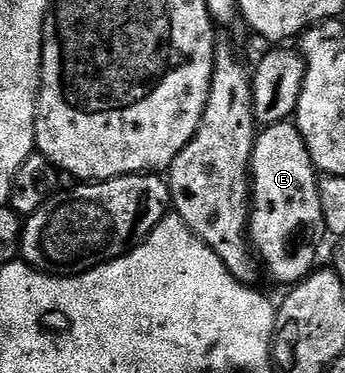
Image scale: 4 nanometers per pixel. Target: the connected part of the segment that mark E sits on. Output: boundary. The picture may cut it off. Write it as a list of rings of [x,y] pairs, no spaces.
[[[283,122],[263,127],[254,141],[254,153],[250,159],[250,218],[248,221],[248,239],[253,251],[260,257],[263,269],[270,271],[270,276],[278,284],[293,286],[305,280],[315,271],[314,264],[314,231],[322,224],[320,194],[318,193],[319,177],[314,164],[306,150],[306,144],[293,123]]]

